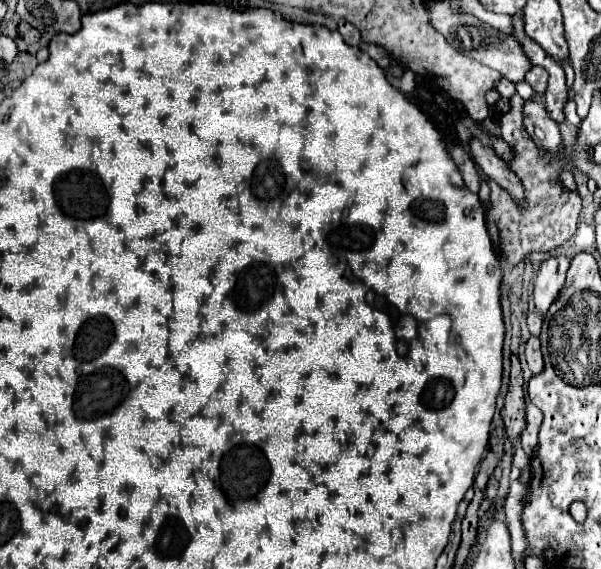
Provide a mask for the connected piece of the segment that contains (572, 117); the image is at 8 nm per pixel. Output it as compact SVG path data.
M570 96L569 100L565 104L564 114L567 122L575 125L577 128L580 128L582 120L579 118L578 114L576 113L576 104L572 96Z

